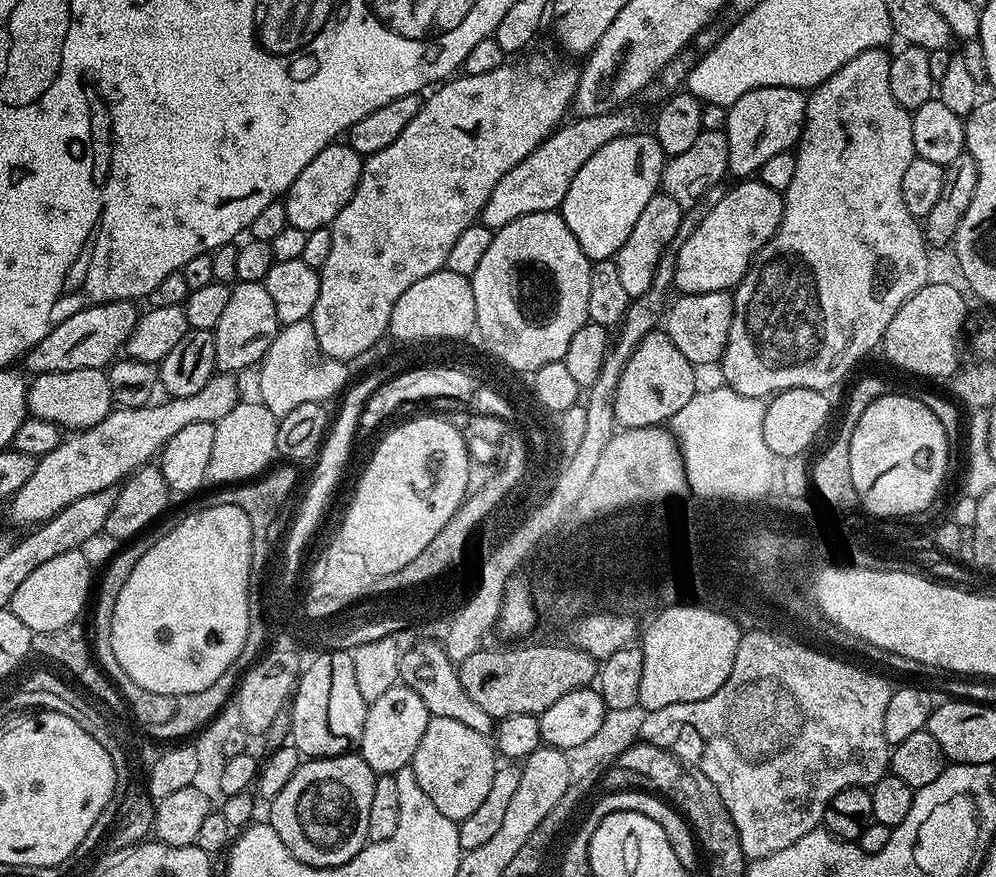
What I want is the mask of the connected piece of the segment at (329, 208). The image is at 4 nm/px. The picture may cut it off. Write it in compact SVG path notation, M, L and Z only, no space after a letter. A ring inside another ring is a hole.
M333 142L325 146L308 163L306 170L302 170L298 178L294 178L283 197L288 223L307 232L329 227L333 218L342 210L342 206L350 202L363 169L364 160L360 153L354 151L348 143Z

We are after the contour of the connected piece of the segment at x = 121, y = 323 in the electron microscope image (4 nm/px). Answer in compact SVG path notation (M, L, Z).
M115 300L105 304L95 304L78 314L70 314L66 322L54 326L38 346L34 346L24 357L22 364L32 371L57 372L58 370L107 369L113 360L121 355L129 334L134 330L138 319L137 305L130 300Z

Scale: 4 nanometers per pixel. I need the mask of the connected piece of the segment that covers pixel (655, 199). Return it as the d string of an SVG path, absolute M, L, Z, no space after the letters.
M661 190L650 198L650 202L646 202L642 214L638 214L638 222L634 222L634 230L630 230L630 238L622 242L614 257L618 266L618 275L621 276L629 298L641 296L646 294L646 290L650 290L654 282L654 274L658 270L658 262L673 247L684 213L685 209L681 208L678 202L674 202L674 198L670 198L667 192Z

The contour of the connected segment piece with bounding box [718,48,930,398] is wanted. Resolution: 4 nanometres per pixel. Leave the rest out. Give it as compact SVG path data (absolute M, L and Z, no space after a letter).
M871 48L846 62L826 82L811 89L807 97L808 105L804 111L804 129L800 132L800 143L794 149L796 165L794 178L788 189L782 193L784 209L782 218L774 235L765 242L759 254L752 259L747 274L741 278L734 289L734 318L730 322L730 334L726 338L724 352L720 355L718 369L724 375L723 383L738 394L771 397L778 392L791 388L809 388L827 393L872 347L879 345L884 339L886 326L890 326L890 318L898 314L898 310L918 290L929 283L928 252L930 245L924 238L921 221L906 210L906 202L902 202L902 174L906 174L906 166L917 157L914 150L914 138L910 134L912 112L898 106L894 102L894 94L890 94L890 56L884 48Z

